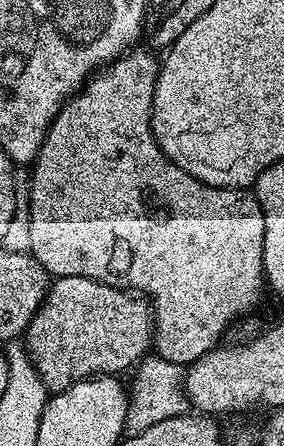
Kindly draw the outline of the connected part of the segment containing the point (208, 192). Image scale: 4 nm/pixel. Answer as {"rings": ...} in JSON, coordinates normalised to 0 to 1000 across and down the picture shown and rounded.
{"rings":[[[465,105],[433,126],[363,148],[342,168],[324,170],[289,202],[246,226],[222,233],[208,256],[187,267],[158,303],[137,345],[123,352],[109,379],[109,426],[88,433],[88,478],[95,469],[95,540],[109,574],[158,599],[183,621],[296,621],[394,639],[415,648],[486,652],[532,679],[546,704],[546,753],[539,783],[549,794],[648,823],[669,821],[708,796],[775,771],[785,744],[838,711],[856,711],[933,657],[926,617],[926,547],[933,545],[933,491],[894,430],[870,424],[768,424],[746,415],[680,401],[637,374],[623,374],[567,339],[553,312],[532,298],[532,251],[539,249],[539,204],[560,166],[563,130],[542,128],[518,110]]]}

